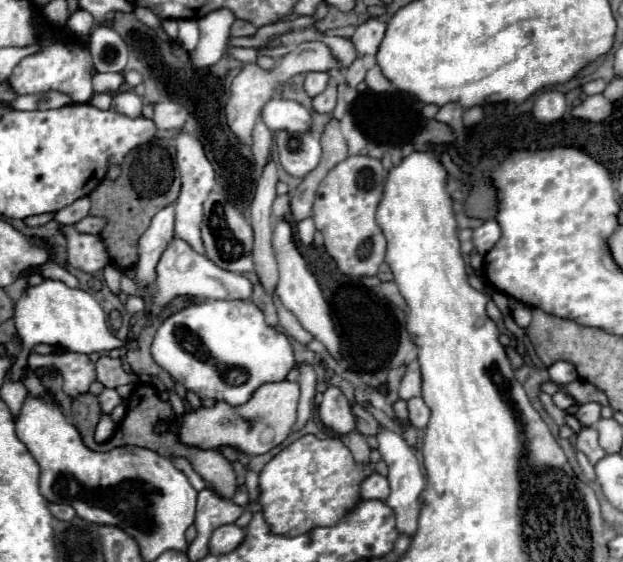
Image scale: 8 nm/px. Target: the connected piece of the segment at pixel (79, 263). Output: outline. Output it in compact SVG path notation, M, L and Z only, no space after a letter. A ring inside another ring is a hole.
M63 225L59 229L67 239L67 263L81 271L101 271L109 265L105 243L99 235L77 233L75 225Z

